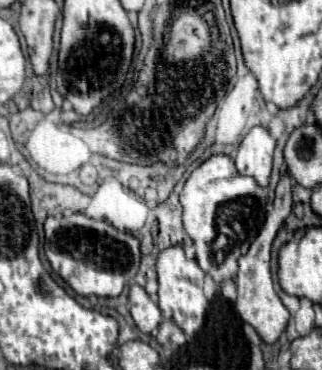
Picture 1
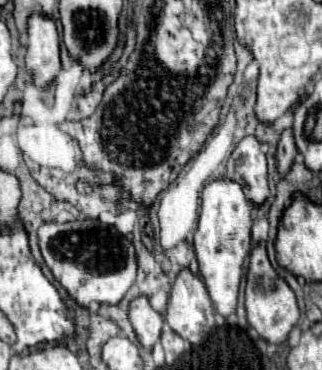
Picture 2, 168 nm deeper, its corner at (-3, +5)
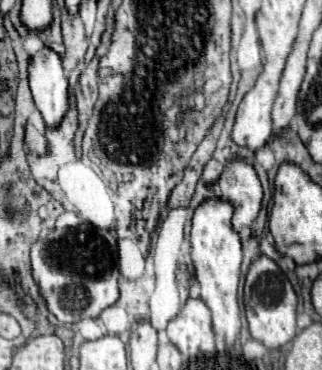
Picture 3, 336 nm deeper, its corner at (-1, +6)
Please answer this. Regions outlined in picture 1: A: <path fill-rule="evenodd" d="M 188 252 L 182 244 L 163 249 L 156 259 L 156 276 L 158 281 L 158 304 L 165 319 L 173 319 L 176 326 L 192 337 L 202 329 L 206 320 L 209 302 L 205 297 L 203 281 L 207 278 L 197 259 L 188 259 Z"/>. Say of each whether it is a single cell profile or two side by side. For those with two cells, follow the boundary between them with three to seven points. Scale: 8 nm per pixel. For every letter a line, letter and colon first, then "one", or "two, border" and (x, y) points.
A: one

